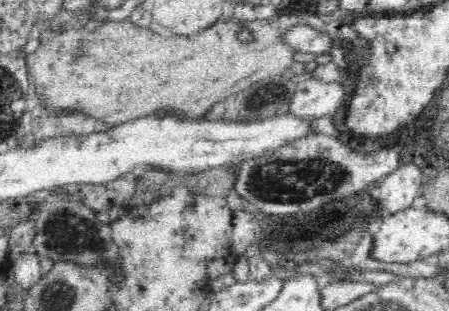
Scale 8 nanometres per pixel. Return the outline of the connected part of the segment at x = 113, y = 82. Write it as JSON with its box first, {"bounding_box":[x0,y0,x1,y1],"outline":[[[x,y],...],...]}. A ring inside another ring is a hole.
{"bounding_box":[25,16,303,125],"outline":[[[277,16],[276,18],[270,17],[264,20],[256,21],[243,21],[242,19],[229,19],[229,21],[223,21],[221,18],[215,23],[211,24],[208,29],[202,30],[192,36],[179,36],[171,33],[163,33],[163,37],[157,37],[157,33],[153,33],[151,29],[145,29],[145,27],[139,27],[139,25],[131,22],[129,17],[121,21],[113,21],[113,23],[107,23],[106,20],[103,25],[98,25],[94,31],[88,31],[81,29],[64,30],[60,35],[52,35],[45,41],[41,42],[39,48],[25,56],[27,70],[29,71],[29,80],[31,86],[35,91],[35,97],[41,97],[43,100],[46,98],[47,106],[51,107],[51,110],[83,110],[87,111],[87,114],[93,117],[98,117],[101,121],[111,123],[111,125],[119,125],[121,121],[131,121],[131,119],[137,119],[137,117],[145,117],[145,115],[157,115],[167,116],[167,113],[171,115],[186,115],[188,117],[199,118],[201,115],[210,114],[211,110],[218,103],[223,102],[229,96],[235,95],[240,91],[250,88],[253,85],[271,81],[275,75],[283,75],[291,65],[293,65],[293,57],[295,57],[296,49],[291,46],[291,43],[287,42],[287,33],[291,28],[298,27],[299,24],[303,24],[303,21],[297,16]],[[241,29],[247,29],[251,33],[251,41],[247,43],[241,43],[237,39],[239,31]]]}

